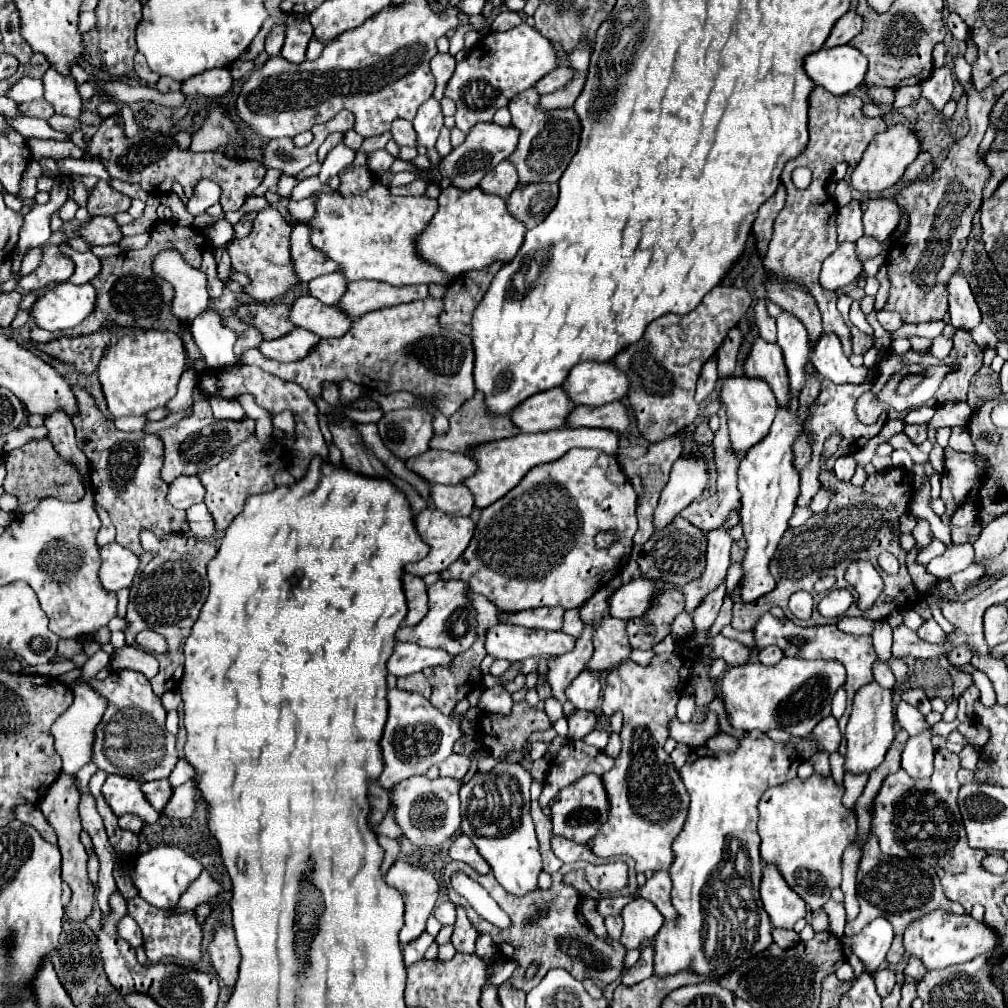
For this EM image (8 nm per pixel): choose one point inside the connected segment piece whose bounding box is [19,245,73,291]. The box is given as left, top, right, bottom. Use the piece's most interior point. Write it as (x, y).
(54, 267)

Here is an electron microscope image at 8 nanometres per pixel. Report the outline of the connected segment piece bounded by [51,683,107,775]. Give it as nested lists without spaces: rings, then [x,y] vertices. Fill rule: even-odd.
[[[77,683],[73,687],[73,695],[75,695],[73,705],[51,727],[51,733],[55,737],[55,749],[63,759],[63,773],[69,773],[69,775],[75,775],[85,763],[91,761],[93,731],[107,709],[107,701],[101,697],[101,693],[91,689],[87,683]]]

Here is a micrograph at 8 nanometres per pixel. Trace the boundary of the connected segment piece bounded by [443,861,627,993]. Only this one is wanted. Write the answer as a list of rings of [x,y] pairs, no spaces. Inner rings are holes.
[[[449,861],[447,867],[443,869],[443,885],[447,889],[449,901],[453,905],[461,905],[467,911],[469,923],[477,929],[477,933],[487,933],[491,935],[493,943],[499,947],[499,951],[503,953],[503,957],[507,957],[509,961],[517,963],[517,971],[513,971],[513,975],[509,977],[509,983],[513,985],[513,989],[521,989],[525,993],[529,993],[533,989],[533,983],[541,981],[543,975],[549,969],[561,967],[565,971],[569,971],[577,981],[597,981],[597,983],[615,983],[621,979],[623,971],[625,971],[625,953],[627,949],[621,945],[621,941],[617,939],[599,939],[595,937],[593,931],[589,931],[583,923],[579,923],[577,919],[577,907],[579,907],[579,893],[575,889],[567,889],[561,885],[561,875],[565,875],[567,871],[573,871],[575,865],[581,865],[581,861],[573,863],[573,865],[563,865],[557,873],[553,873],[553,885],[551,889],[543,891],[543,889],[535,889],[533,893],[527,893],[525,897],[513,897],[511,893],[505,893],[505,889],[501,889],[501,885],[497,885],[497,879],[487,873],[487,875],[477,875],[469,865],[465,863],[457,863],[457,869],[465,871],[471,879],[475,879],[477,883],[481,883],[491,897],[499,903],[499,907],[511,917],[511,927],[507,929],[499,929],[493,923],[489,923],[487,919],[477,917],[477,913],[471,909],[471,905],[461,899],[457,893],[453,893],[451,885],[449,885],[449,877],[453,873],[453,863]],[[531,961],[537,961],[539,973],[535,975],[535,979],[531,981],[523,981],[525,969]]]

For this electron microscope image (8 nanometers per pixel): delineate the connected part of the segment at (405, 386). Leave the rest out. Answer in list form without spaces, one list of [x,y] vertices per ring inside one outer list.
[[[427,297],[423,301],[385,307],[381,311],[371,311],[371,313],[359,317],[357,321],[353,321],[353,329],[347,335],[343,335],[341,339],[321,339],[321,343],[301,361],[293,361],[293,363],[273,361],[273,359],[267,359],[265,355],[261,355],[259,349],[249,349],[239,359],[245,365],[261,367],[267,373],[273,373],[273,375],[277,375],[285,381],[293,381],[293,383],[301,385],[303,389],[307,389],[311,399],[321,393],[321,383],[323,381],[339,383],[339,381],[351,379],[351,381],[367,387],[367,389],[373,389],[373,383],[375,383],[375,389],[381,391],[381,393],[409,391],[413,395],[423,395],[427,399],[435,397],[435,401],[439,397],[437,407],[441,409],[441,413],[445,417],[451,417],[475,393],[475,387],[473,387],[473,361],[475,361],[475,355],[473,355],[471,335],[455,333],[455,331],[445,329],[445,327],[439,325],[441,311],[443,311],[443,301],[435,299],[435,297]]]

